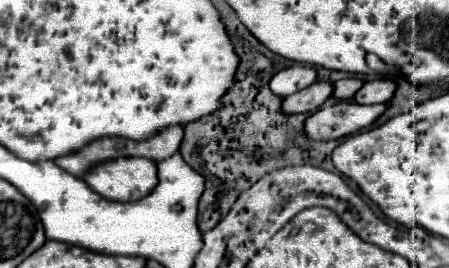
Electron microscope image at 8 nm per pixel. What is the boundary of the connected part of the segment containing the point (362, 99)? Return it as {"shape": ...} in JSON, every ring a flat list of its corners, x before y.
{"shape":[[387,78,379,80,369,80,363,84,363,88,353,96,357,104,379,104,379,102,389,102,391,96,395,94,397,84]]}

